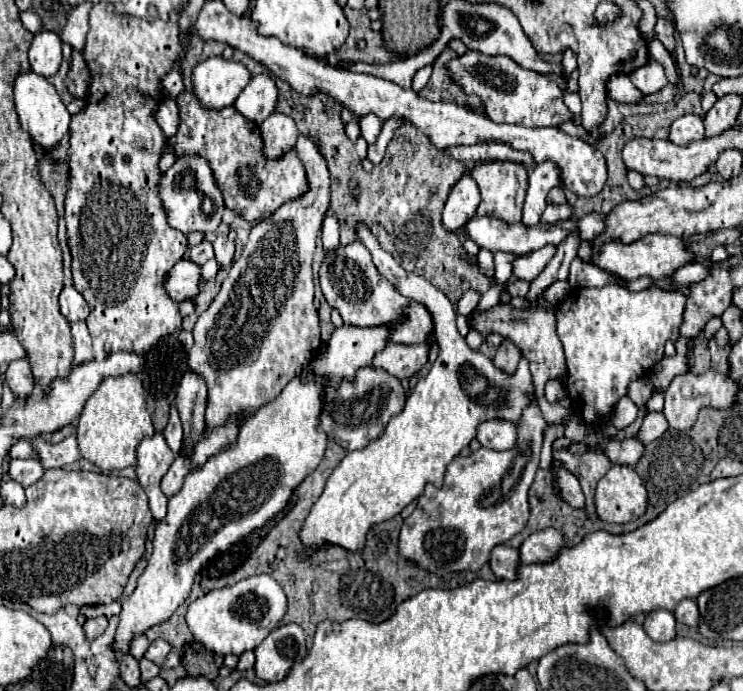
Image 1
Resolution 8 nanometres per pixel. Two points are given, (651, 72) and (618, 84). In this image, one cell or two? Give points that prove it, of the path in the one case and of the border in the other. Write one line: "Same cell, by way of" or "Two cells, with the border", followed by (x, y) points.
Two cells, with the border (630, 76), (632, 83), (647, 97)

